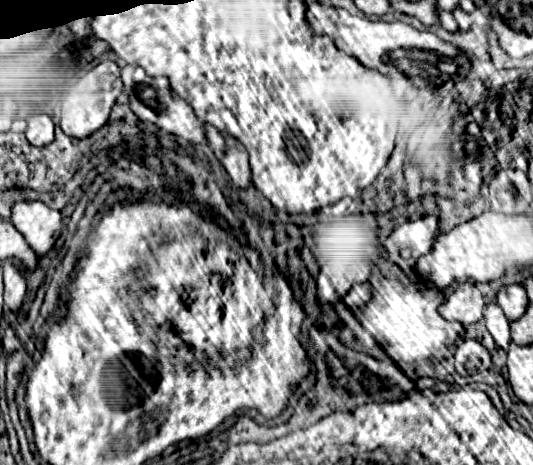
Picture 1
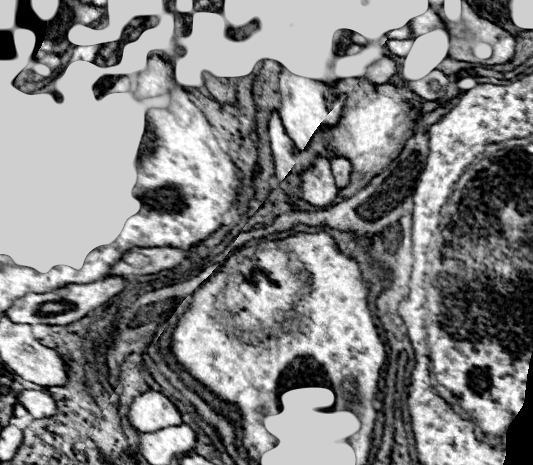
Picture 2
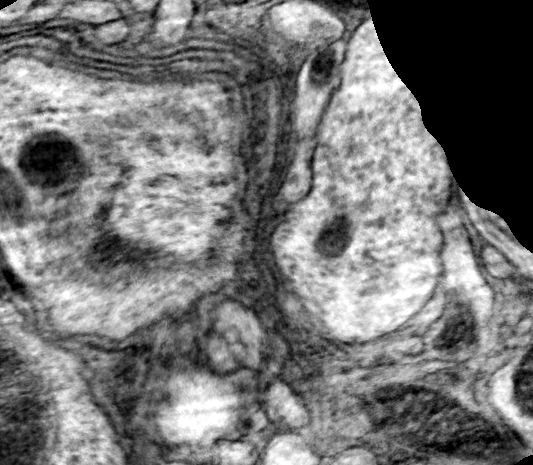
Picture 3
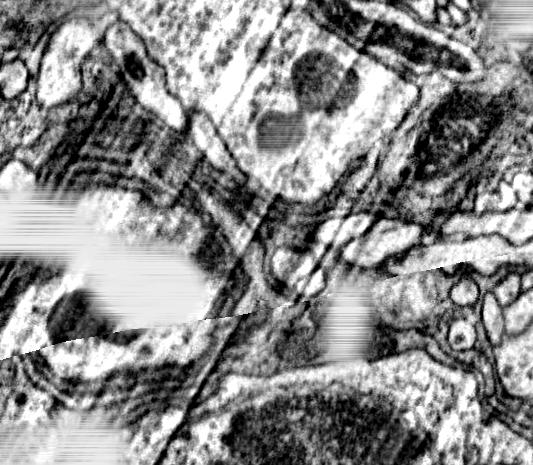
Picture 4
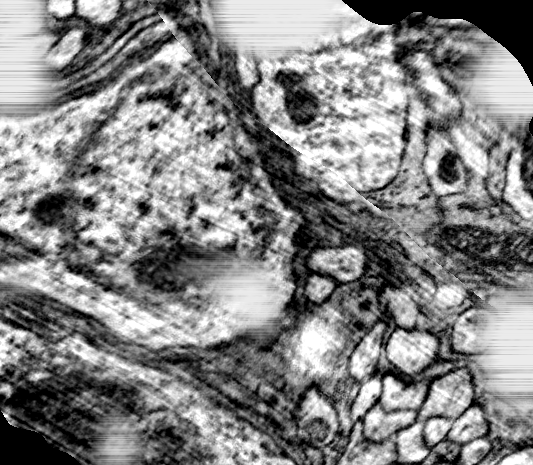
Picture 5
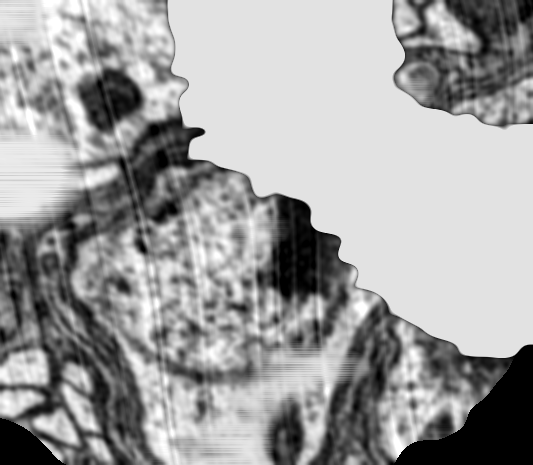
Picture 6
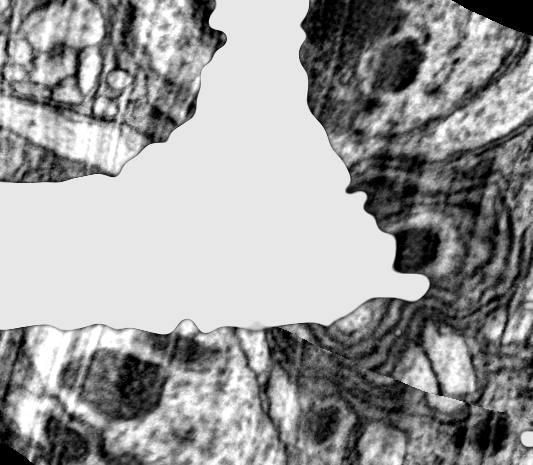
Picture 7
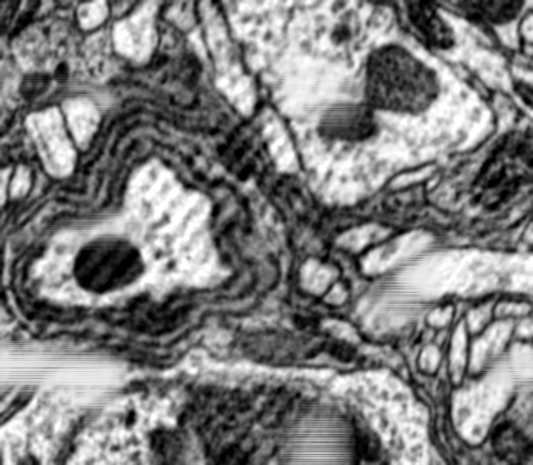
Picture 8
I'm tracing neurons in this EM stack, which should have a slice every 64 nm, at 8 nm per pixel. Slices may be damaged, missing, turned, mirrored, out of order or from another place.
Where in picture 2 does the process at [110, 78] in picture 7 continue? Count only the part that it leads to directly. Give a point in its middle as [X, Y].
[431, 83]

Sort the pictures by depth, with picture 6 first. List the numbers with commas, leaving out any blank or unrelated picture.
6, 5, 3, 1, 2, 4, 8, 7

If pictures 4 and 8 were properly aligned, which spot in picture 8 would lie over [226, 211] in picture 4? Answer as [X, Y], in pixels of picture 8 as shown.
[267, 192]

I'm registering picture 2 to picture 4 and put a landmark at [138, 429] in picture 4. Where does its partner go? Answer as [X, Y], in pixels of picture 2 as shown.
[416, 415]

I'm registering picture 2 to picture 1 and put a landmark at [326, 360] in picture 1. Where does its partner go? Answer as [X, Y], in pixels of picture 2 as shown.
[368, 214]

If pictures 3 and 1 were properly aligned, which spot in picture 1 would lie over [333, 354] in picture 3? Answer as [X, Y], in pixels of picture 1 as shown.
[392, 172]

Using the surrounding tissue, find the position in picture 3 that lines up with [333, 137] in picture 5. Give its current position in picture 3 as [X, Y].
[353, 275]

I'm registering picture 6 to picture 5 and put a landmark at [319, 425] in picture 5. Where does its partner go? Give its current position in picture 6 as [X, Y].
[421, 77]

